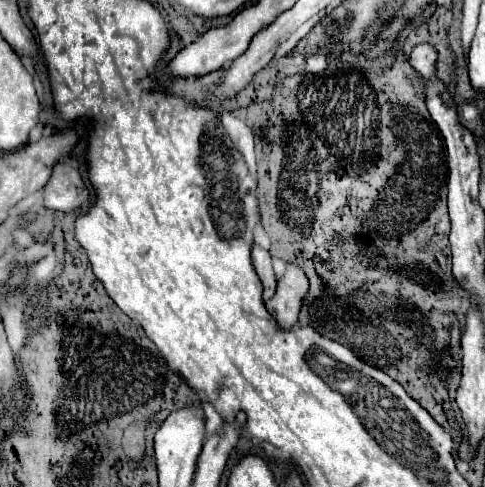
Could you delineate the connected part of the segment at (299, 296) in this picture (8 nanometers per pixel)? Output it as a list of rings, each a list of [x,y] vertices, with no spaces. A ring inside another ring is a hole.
[[[287,263],[283,277],[277,281],[275,295],[269,301],[265,301],[267,311],[277,319],[279,327],[289,329],[297,323],[307,291],[309,291],[309,279],[305,271],[295,263]]]

